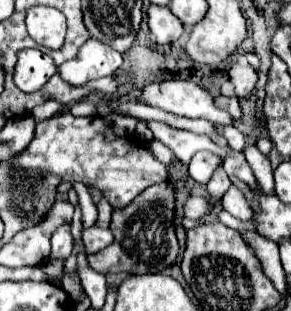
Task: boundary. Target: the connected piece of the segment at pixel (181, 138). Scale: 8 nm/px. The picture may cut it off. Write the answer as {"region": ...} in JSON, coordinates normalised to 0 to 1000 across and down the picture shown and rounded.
{"region":[[[515,389],[509,408],[543,453],[557,453],[570,473],[584,473],[598,486],[598,498],[632,518],[632,531],[660,511],[660,498],[674,486],[729,486],[729,492],[756,498],[763,511],[794,486],[790,469],[749,473],[749,466],[735,466],[729,447],[708,434],[674,434],[674,428],[625,421],[625,415],[591,415],[591,408],[543,395],[543,389]]]}

